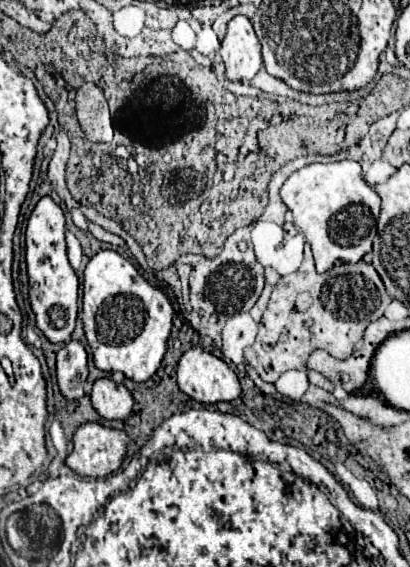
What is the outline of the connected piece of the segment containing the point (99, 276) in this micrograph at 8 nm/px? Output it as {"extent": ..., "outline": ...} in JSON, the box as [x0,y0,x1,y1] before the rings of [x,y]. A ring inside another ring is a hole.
{"extent":[82,250,172,382],"outline":[[[102,250],[84,270],[82,324],[92,348],[94,366],[102,372],[120,372],[134,382],[146,382],[162,364],[172,330],[172,304],[168,296],[148,284],[136,268],[116,250]]]}

